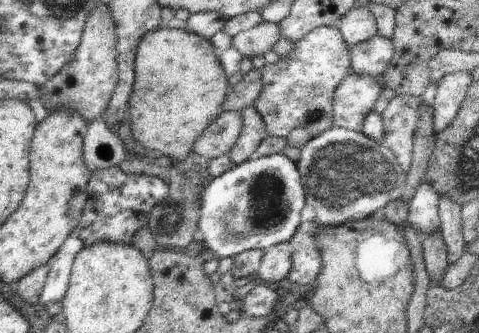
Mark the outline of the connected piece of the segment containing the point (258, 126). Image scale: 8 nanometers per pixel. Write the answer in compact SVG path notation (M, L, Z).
M254 105L241 110L241 115L243 118L242 130L238 135L236 144L228 153L235 166L250 159L250 155L256 150L256 147L268 136L262 115Z

